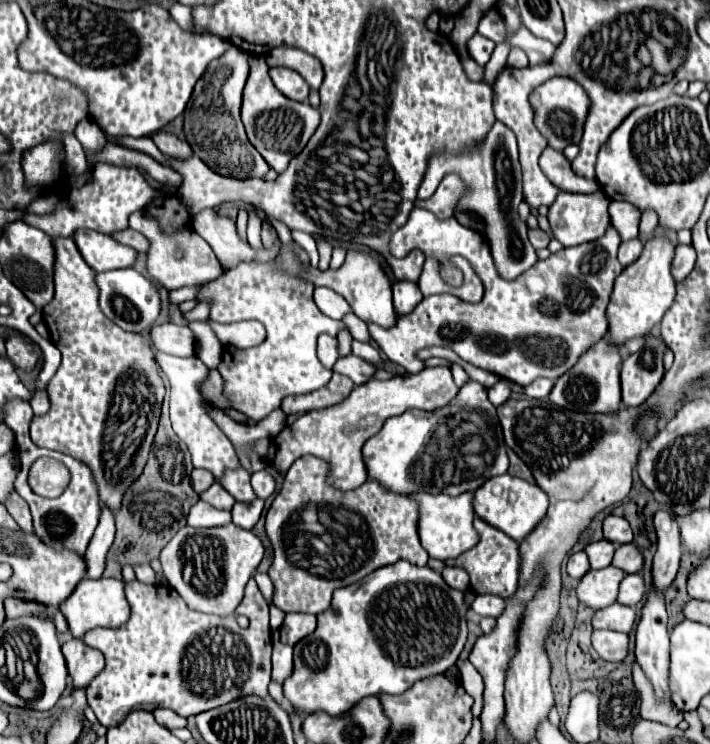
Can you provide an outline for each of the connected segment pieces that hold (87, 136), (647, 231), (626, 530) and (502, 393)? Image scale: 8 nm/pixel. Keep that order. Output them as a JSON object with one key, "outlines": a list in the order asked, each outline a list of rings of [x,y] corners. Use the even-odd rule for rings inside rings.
{"outlines":[[[[80,120],[80,124],[74,130],[74,136],[82,142],[82,146],[88,154],[96,154],[108,142],[106,134],[92,120]]],[[[646,208],[644,214],[642,214],[642,222],[640,222],[640,238],[646,240],[650,234],[654,234],[656,226],[658,226],[656,212],[652,208]]],[[[606,516],[604,524],[602,524],[602,532],[604,532],[604,540],[610,540],[614,544],[628,544],[632,542],[632,530],[630,524],[622,518],[622,516]]],[[[498,380],[490,390],[488,390],[488,398],[490,398],[490,402],[494,404],[494,406],[500,406],[500,404],[504,404],[506,400],[508,400],[508,396],[510,396],[510,384],[506,382],[506,380]]]]}

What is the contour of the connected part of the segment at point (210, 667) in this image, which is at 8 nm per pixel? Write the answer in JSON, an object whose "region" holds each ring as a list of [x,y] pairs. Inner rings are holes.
{"region":[[[254,578],[246,584],[246,594],[240,606],[230,616],[212,616],[190,610],[180,594],[166,584],[142,584],[138,580],[126,582],[126,600],[130,604],[130,618],[120,628],[92,628],[84,634],[84,642],[88,646],[98,648],[104,658],[104,670],[88,684],[88,706],[94,710],[98,722],[106,728],[112,728],[128,716],[132,710],[156,710],[156,708],[170,708],[176,714],[188,718],[200,712],[224,706],[232,700],[246,698],[246,696],[260,696],[268,698],[268,684],[270,684],[270,654],[272,654],[272,640],[270,640],[270,624],[268,624],[268,608],[270,604],[264,600],[262,592],[258,590]],[[246,616],[250,620],[248,628],[240,628],[236,618]]]}

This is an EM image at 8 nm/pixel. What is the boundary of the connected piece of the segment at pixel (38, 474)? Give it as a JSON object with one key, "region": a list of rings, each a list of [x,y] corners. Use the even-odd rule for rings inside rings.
{"region":[[[38,458],[30,472],[34,472],[36,488],[48,488],[48,496],[60,496],[70,482],[68,468],[54,458]]]}

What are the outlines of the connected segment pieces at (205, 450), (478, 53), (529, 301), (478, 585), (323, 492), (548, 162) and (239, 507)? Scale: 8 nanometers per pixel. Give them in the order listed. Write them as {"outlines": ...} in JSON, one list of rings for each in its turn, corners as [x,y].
{"outlines":[[[[156,352],[156,362],[162,368],[162,372],[168,376],[170,382],[170,420],[174,432],[180,436],[182,442],[186,442],[190,454],[192,454],[192,464],[194,468],[206,468],[210,470],[216,478],[222,476],[226,468],[238,468],[240,460],[234,452],[232,442],[226,438],[226,434],[212,422],[212,418],[206,414],[202,408],[204,398],[200,396],[200,382],[206,380],[208,368],[198,360],[196,356],[180,358],[180,356],[170,356],[164,352]]],[[[480,34],[472,36],[472,40],[468,42],[470,56],[472,56],[480,66],[486,66],[486,62],[488,62],[488,60],[490,60],[490,56],[492,56],[494,46],[496,46],[496,44],[494,44],[492,40],[488,40],[488,38],[480,36]]],[[[415,207],[411,211],[407,223],[392,236],[390,253],[397,258],[402,258],[410,250],[418,248],[424,252],[426,257],[438,258],[442,262],[446,280],[452,286],[460,286],[462,272],[448,262],[448,258],[457,255],[456,252],[458,252],[460,256],[464,256],[470,262],[470,266],[474,268],[474,272],[482,280],[484,298],[480,302],[464,302],[452,294],[434,294],[428,298],[422,298],[422,302],[410,314],[398,316],[396,324],[392,328],[368,324],[370,336],[376,340],[376,344],[382,348],[382,352],[388,356],[388,360],[394,364],[400,364],[408,374],[416,374],[424,368],[424,360],[420,360],[416,356],[418,350],[430,348],[430,346],[446,346],[446,348],[454,350],[464,362],[470,362],[482,370],[488,370],[492,374],[506,378],[506,380],[520,384],[520,386],[528,386],[532,380],[536,380],[540,376],[556,380],[564,372],[568,372],[568,368],[572,368],[572,364],[576,364],[576,358],[580,358],[582,352],[586,352],[592,344],[596,344],[596,340],[600,340],[604,336],[604,332],[608,332],[606,306],[608,306],[608,300],[612,294],[614,280],[622,272],[622,264],[616,258],[618,246],[620,246],[620,234],[616,232],[614,226],[610,226],[606,230],[606,234],[600,236],[598,240],[592,240],[592,242],[586,242],[580,246],[572,246],[572,248],[562,248],[562,250],[550,254],[546,260],[538,260],[534,264],[534,268],[526,270],[518,278],[504,280],[494,266],[488,240],[482,232],[458,224],[454,218],[438,220],[431,212]]],[[[474,518],[474,530],[478,532],[478,542],[464,552],[458,558],[444,560],[446,566],[458,566],[468,572],[472,590],[476,594],[496,594],[502,598],[510,598],[516,592],[516,582],[518,582],[518,570],[520,570],[520,552],[518,552],[518,542],[508,538],[504,532],[492,528],[480,518]]],[[[314,456],[298,458],[284,476],[282,490],[276,494],[266,514],[266,534],[274,548],[274,560],[268,570],[268,576],[274,584],[272,604],[286,614],[306,612],[316,616],[328,608],[332,592],[336,588],[354,584],[366,574],[386,564],[394,564],[396,560],[404,558],[416,566],[424,566],[428,562],[428,552],[420,546],[416,532],[418,508],[414,500],[404,494],[388,492],[374,480],[368,480],[356,490],[340,492],[326,484],[326,474],[328,468],[324,460]]],[[[544,148],[540,156],[540,168],[558,190],[580,192],[580,194],[590,194],[598,190],[596,180],[586,180],[582,176],[576,176],[570,168],[570,162],[564,158],[564,154],[552,148]]],[[[256,498],[252,502],[236,502],[232,508],[232,522],[244,530],[252,530],[254,524],[260,520],[264,508],[264,500]]]]}

